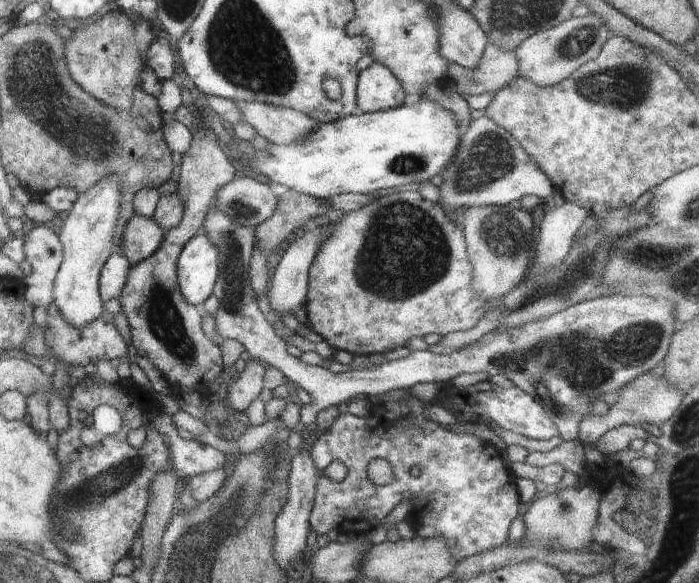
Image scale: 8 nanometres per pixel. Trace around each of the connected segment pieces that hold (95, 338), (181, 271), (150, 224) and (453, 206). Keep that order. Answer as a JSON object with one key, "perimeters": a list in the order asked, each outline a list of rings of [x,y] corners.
{"perimeters":[[[[54,304],[48,305],[48,329],[45,332],[46,344],[55,352],[56,361],[66,365],[96,366],[101,360],[111,361],[113,358],[120,358],[121,363],[118,372],[121,380],[130,379],[130,363],[133,359],[132,350],[128,348],[126,341],[119,332],[113,319],[103,318],[97,323],[78,329],[68,322],[60,312],[60,309]]],[[[204,234],[194,235],[177,260],[177,281],[189,305],[201,308],[219,275],[218,249]]],[[[134,214],[125,225],[125,235],[121,244],[125,252],[122,254],[131,264],[146,260],[158,250],[165,234],[154,219]]],[[[486,115],[463,126],[457,151],[441,176],[439,202],[455,222],[459,221],[457,213],[472,207],[508,205],[527,194],[544,200],[554,194],[551,180],[527,156],[519,141]]]]}

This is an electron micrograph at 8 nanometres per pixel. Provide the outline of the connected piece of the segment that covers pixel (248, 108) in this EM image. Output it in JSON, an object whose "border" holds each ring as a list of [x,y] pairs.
{"border":[[[248,101],[238,102],[238,106],[243,120],[271,143],[302,142],[320,124],[307,114],[286,107]]]}

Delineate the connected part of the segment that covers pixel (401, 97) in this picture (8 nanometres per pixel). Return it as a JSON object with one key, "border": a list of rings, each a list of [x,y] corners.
{"border":[[[378,61],[361,67],[357,78],[357,103],[361,112],[378,112],[402,106],[408,96],[392,71]]]}

